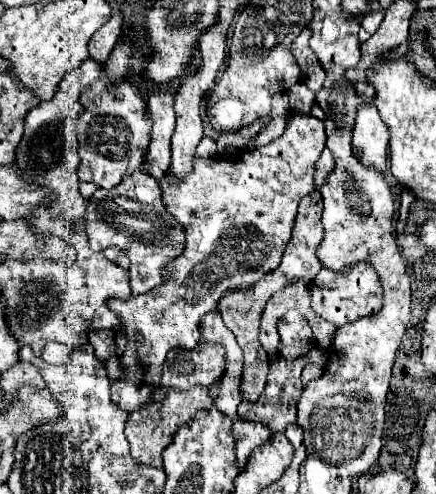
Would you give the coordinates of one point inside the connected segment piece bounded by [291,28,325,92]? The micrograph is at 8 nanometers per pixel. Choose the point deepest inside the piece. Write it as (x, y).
(313, 74)

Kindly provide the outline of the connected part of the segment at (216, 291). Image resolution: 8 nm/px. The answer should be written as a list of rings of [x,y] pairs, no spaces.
[[[291,112],[287,116],[287,128],[283,136],[273,140],[269,146],[243,150],[241,156],[225,154],[219,158],[217,156],[197,158],[193,172],[181,184],[177,184],[177,180],[173,180],[173,176],[169,174],[163,178],[167,182],[167,186],[161,186],[163,202],[167,206],[167,212],[185,228],[185,248],[181,256],[165,264],[163,274],[167,282],[163,282],[161,286],[153,288],[147,294],[133,296],[129,300],[119,300],[119,298],[109,300],[109,308],[123,320],[127,336],[127,348],[119,358],[123,378],[111,380],[111,398],[119,408],[123,408],[125,412],[133,412],[151,402],[155,384],[161,380],[165,356],[173,348],[197,346],[201,338],[199,322],[205,314],[215,310],[217,300],[229,290],[253,286],[257,280],[265,278],[281,264],[285,246],[291,240],[297,206],[303,196],[315,190],[313,184],[315,162],[321,158],[323,150],[325,150],[323,122],[311,114]]]

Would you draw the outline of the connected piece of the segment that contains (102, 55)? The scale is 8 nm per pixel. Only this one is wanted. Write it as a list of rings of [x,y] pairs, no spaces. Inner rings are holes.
[[[117,14],[117,16],[113,16],[113,20],[109,20],[103,28],[99,28],[93,34],[93,40],[89,42],[91,58],[95,58],[101,66],[105,66],[109,54],[113,52],[113,48],[119,42],[121,34],[123,34],[123,18],[121,18],[121,14]]]

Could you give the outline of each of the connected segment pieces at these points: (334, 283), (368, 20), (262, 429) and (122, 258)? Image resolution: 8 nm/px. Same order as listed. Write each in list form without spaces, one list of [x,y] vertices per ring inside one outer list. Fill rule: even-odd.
[[[355,264],[353,268],[349,268],[349,272],[343,274],[321,268],[311,286],[311,306],[323,320],[335,326],[343,326],[363,316],[371,316],[381,308],[381,286],[377,280],[377,272],[373,272],[373,268],[369,268],[367,264]]]
[[[373,10],[373,12],[369,12],[369,14],[363,16],[361,26],[363,26],[369,34],[373,34],[373,32],[379,28],[381,20],[383,20],[383,10]]]
[[[237,418],[233,422],[233,438],[235,438],[235,466],[239,470],[245,470],[251,458],[251,452],[259,446],[269,444],[269,440],[273,438],[273,432],[259,422],[247,422]]]
[[[117,247],[106,248],[104,250],[104,254],[105,254],[106,258],[108,258],[109,260],[111,260],[113,262],[116,262],[122,268],[125,268],[125,270],[127,270],[129,268],[130,261],[128,259],[127,255],[119,248],[117,248]]]

